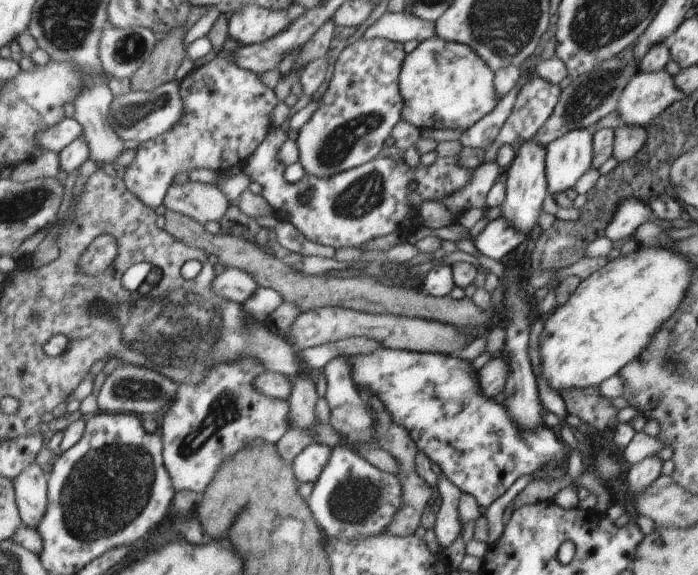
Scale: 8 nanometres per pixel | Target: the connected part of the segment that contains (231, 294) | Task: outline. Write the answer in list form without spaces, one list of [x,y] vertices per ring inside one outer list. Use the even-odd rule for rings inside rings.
[[[228,267],[215,276],[212,289],[215,289],[216,296],[243,305],[258,290],[258,284],[247,272]]]

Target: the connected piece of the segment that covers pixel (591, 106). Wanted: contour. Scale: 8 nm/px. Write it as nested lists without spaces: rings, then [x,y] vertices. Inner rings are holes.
[[[626,50],[624,58],[618,54],[614,58],[608,58],[600,62],[590,72],[578,76],[561,90],[560,100],[554,107],[550,118],[542,125],[542,128],[533,136],[538,146],[548,146],[556,138],[568,134],[580,128],[591,128],[604,116],[618,108],[618,100],[628,81],[639,71],[639,63],[634,58],[634,50]]]

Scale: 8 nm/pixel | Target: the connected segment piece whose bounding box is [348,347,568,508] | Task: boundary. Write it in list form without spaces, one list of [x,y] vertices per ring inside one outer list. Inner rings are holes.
[[[380,348],[376,352],[364,352],[364,356],[348,356],[352,363],[352,376],[359,390],[368,388],[384,406],[396,424],[407,428],[415,440],[416,448],[424,453],[433,464],[440,467],[444,476],[464,494],[474,496],[479,506],[488,508],[494,500],[500,498],[518,478],[547,468],[562,466],[568,461],[568,452],[550,430],[516,432],[516,426],[510,424],[508,412],[474,392],[476,372],[468,362],[462,362],[459,356],[446,354],[426,354],[426,352]]]

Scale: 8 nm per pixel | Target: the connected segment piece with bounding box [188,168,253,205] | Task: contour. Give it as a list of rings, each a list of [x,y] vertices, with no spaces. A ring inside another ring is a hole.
[[[198,168],[189,172],[188,178],[192,182],[218,187],[232,205],[232,201],[236,202],[237,198],[248,189],[253,175],[244,171],[240,171],[238,174],[224,174],[224,171]]]

